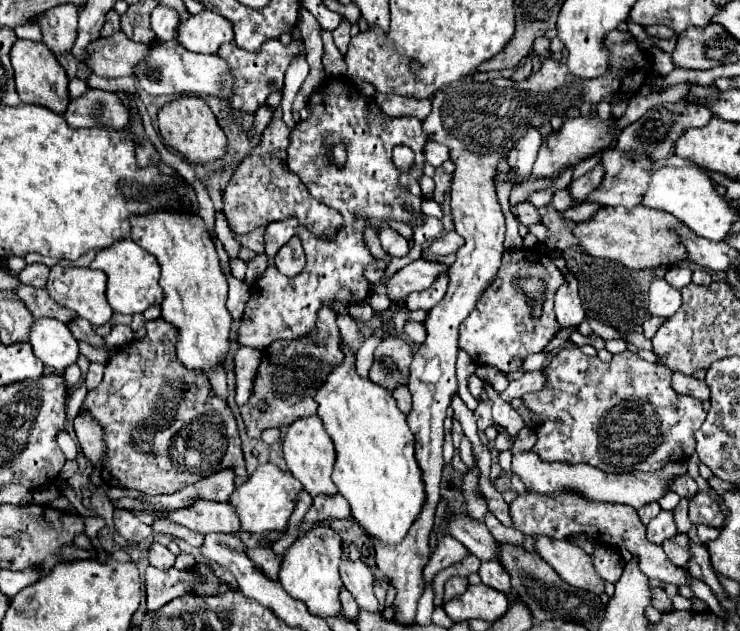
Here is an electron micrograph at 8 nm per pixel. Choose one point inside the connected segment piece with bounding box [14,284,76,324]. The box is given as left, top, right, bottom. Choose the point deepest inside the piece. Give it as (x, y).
(37, 300)

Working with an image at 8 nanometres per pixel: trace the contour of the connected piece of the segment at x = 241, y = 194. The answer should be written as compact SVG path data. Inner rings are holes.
M274 118L268 128L262 132L260 144L256 148L252 148L252 152L240 162L240 166L236 168L234 176L230 178L228 186L222 192L222 200L224 200L224 214L228 218L230 230L236 236L248 234L254 228L262 226L262 224L270 224L276 220L284 220L290 214L298 218L298 222L302 226L306 226L314 236L334 236L336 230L342 224L342 216L324 206L322 202L314 200L306 186L302 184L302 180L288 172L286 168L286 148L290 144L290 130L284 124L284 120Z

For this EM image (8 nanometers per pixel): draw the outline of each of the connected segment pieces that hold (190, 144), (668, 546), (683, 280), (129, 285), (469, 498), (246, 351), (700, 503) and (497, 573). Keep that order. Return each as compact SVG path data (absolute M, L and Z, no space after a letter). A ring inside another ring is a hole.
M180 96L172 102L166 102L158 112L158 130L164 142L188 162L216 162L226 152L226 134L218 126L208 104L196 96Z
M676 534L676 536L672 536L670 540L666 540L666 542L662 544L662 548L664 548L666 556L668 556L676 566L688 568L688 544L690 544L690 540L688 540L686 534Z
M676 266L676 268L668 270L664 278L666 278L666 282L670 286L674 286L674 288L680 290L680 288L684 288L684 286L690 284L690 276L692 276L692 270L688 266Z
M120 240L120 244L112 244L112 248L104 248L96 254L94 262L90 264L90 268L94 270L102 270L108 278L108 290L106 290L106 298L110 308L114 308L114 312L120 314L138 314L144 312L146 308L160 304L162 302L162 288L158 284L158 276L160 276L160 266L156 264L156 258L146 252L144 248L140 248L136 242L128 240Z
M476 466L470 468L470 472L464 474L462 478L462 498L464 498L464 504L466 504L466 512L472 520L484 520L486 514L488 514L488 506L486 506L486 500L482 498L482 492L480 492L480 486L478 486L478 480L480 480L480 470Z
M238 348L234 354L234 374L236 374L236 394L234 400L238 406L248 402L252 394L254 376L260 364L260 352L256 348Z
M696 494L688 504L688 518L692 524L706 524L720 528L724 522L724 516L716 504L716 500L710 494Z
M488 560L488 562L482 562L480 570L478 570L478 576L482 578L482 582L494 590L500 590L500 592L508 592L512 586L510 586L510 576L504 572L504 568L500 566L498 560Z

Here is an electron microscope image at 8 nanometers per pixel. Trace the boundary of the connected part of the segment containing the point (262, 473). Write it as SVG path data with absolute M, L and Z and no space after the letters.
M270 462L260 464L258 470L248 478L248 482L238 486L230 496L230 502L234 504L234 508L240 516L240 522L242 522L240 530L264 534L264 532L284 528L296 506L296 494L300 490L302 490L300 482L290 472L282 472L278 466L274 466Z

